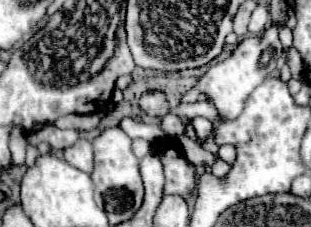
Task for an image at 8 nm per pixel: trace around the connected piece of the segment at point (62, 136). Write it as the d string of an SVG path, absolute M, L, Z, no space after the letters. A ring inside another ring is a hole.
M53 125L49 127L43 127L39 129L37 133L33 133L31 137L27 137L27 143L29 145L39 145L39 143L49 143L53 149L67 149L71 147L75 141L79 139L79 133L77 131L63 131L63 129L57 129Z

